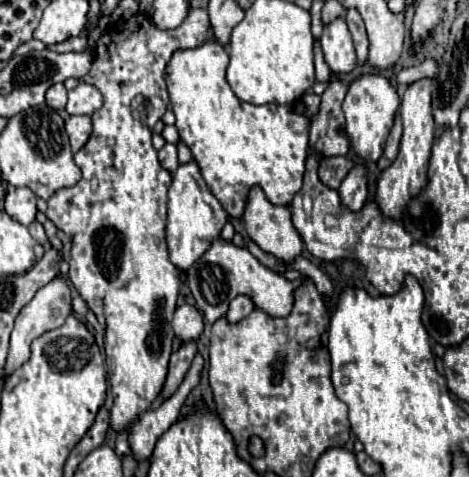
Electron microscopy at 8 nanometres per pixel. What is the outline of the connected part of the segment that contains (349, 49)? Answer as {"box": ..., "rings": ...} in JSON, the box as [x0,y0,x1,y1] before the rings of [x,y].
{"box":[321,17,355,75],"rings":[[[339,17],[333,23],[323,27],[321,49],[323,49],[323,57],[325,57],[325,63],[329,65],[331,73],[347,75],[353,71],[355,49],[353,49],[351,33],[349,33],[343,17]]]}

